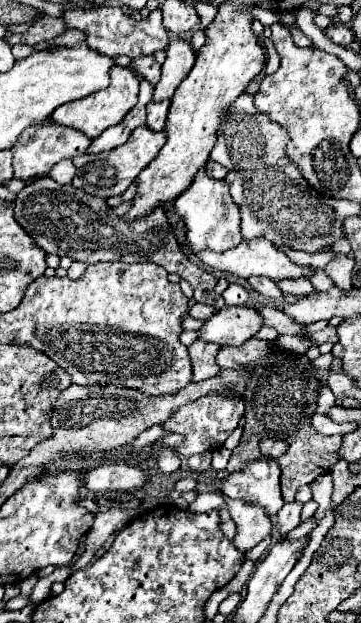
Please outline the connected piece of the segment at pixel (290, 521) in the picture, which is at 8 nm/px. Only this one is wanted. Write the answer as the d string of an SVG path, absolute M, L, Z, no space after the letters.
M297 500L285 502L285 506L277 514L277 526L279 526L279 532L283 536L287 532L291 532L295 526L299 526L299 522L301 522L301 510L303 510L303 502L297 502Z

